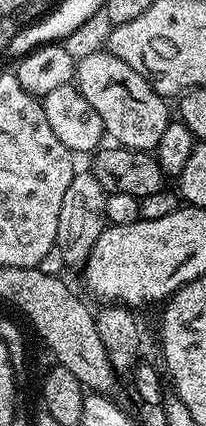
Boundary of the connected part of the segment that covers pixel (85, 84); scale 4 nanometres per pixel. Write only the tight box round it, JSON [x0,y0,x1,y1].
[74,50,170,152]

